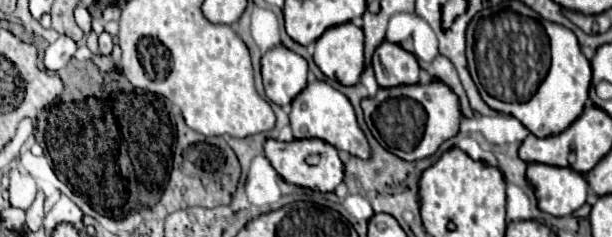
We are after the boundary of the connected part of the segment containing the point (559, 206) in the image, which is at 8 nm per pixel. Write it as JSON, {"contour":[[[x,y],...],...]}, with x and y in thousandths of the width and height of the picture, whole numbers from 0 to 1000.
{"contour":[[[864,692],[861,751],[874,785],[881,878],[904,911],[930,911],[959,844],[959,759],[933,709]]]}

